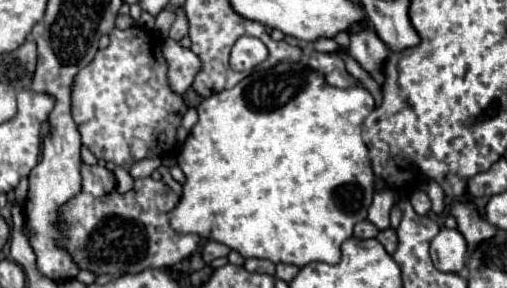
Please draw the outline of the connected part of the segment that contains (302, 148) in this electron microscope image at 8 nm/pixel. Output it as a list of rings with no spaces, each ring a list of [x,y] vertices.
[[[276,64],[266,72],[250,74],[230,90],[212,94],[198,106],[198,122],[192,126],[178,156],[178,166],[182,168],[186,182],[182,184],[180,202],[168,214],[172,228],[180,234],[190,232],[198,234],[200,238],[226,244],[230,250],[236,250],[244,258],[264,258],[274,264],[294,264],[298,268],[310,262],[338,264],[342,242],[352,236],[352,230],[358,222],[366,220],[374,196],[374,174],[368,162],[366,144],[362,142],[362,122],[370,114],[370,106],[374,106],[374,98],[370,92],[366,92],[364,86],[354,86],[348,90],[328,86],[320,74],[310,72],[304,64]]]

